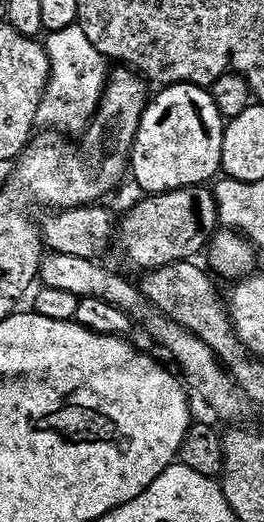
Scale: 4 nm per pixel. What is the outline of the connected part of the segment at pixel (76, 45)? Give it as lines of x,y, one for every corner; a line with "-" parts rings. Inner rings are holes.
80,25
54,30
48,37
43,45
49,53
49,83
39,104
37,126
45,129
45,132
56,132
62,136
81,134
92,124
97,109
103,106
107,87
107,59
97,51

